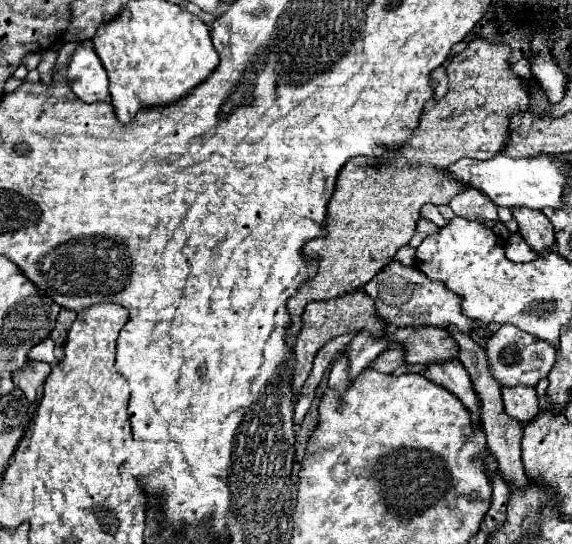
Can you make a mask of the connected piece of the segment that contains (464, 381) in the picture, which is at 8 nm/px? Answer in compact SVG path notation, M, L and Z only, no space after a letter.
M458 359L446 361L446 363L432 363L432 365L428 365L428 369L422 375L426 379L434 381L436 385L442 385L450 393L454 393L462 401L462 405L468 409L472 423L474 425L480 423L480 397L474 391L468 371L464 369L464 365Z

